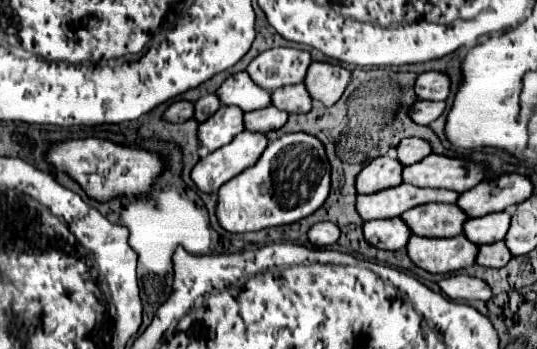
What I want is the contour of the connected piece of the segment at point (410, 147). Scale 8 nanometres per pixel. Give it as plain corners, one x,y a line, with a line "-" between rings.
405,138
401,144
397,144
397,158
403,166
423,160
427,154
431,154
431,146
421,138

